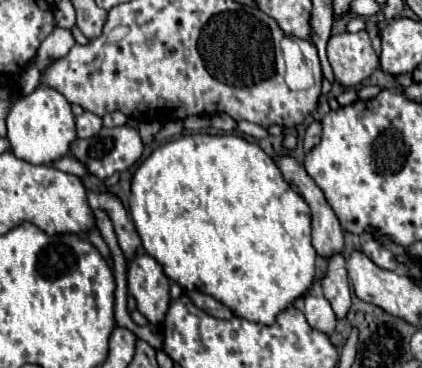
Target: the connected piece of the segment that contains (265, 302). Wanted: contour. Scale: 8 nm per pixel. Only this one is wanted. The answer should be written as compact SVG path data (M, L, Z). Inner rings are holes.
M192 133L186 137L182 135L180 139L170 141L166 145L160 145L150 157L146 157L138 165L138 169L132 177L128 207L130 207L130 215L136 225L136 231L140 235L144 251L162 265L166 277L176 281L186 291L200 291L200 293L212 295L216 301L230 307L236 317L242 317L242 319L254 321L254 323L262 323L262 325L274 323L276 315L280 311L284 311L290 303L294 303L298 297L302 297L312 287L314 271L316 271L316 249L312 247L312 235L310 235L312 219L308 215L308 205L296 191L292 191L292 187L288 187L288 183L284 183L282 173L280 173L278 165L274 163L274 159L268 157L260 149L260 145L248 143L246 139L242 139L238 135Z

